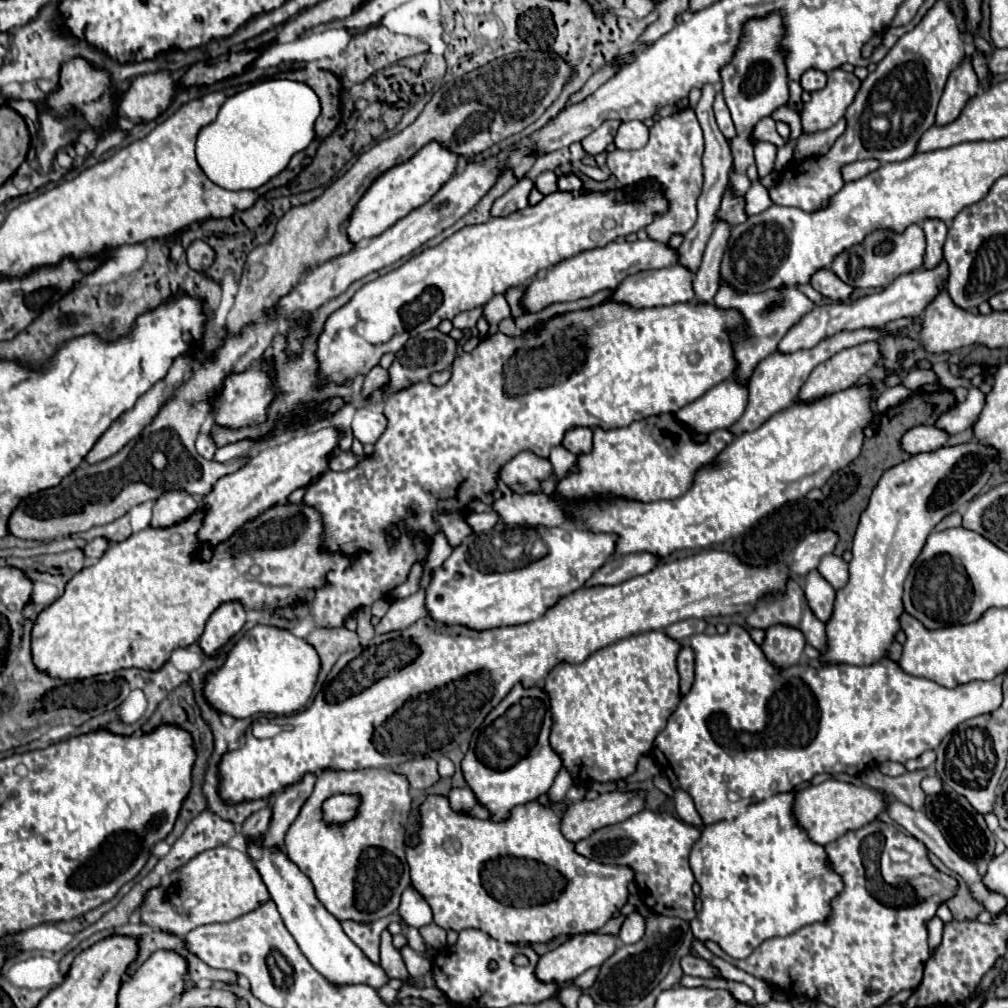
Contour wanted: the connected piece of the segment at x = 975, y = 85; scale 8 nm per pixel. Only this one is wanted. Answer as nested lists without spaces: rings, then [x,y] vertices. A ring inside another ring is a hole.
[[[969,54],[963,58],[963,62],[949,74],[945,92],[941,96],[939,108],[937,108],[937,122],[935,124],[947,124],[953,122],[961,110],[965,108],[967,100],[979,92],[979,80],[973,72],[973,64],[969,60]]]

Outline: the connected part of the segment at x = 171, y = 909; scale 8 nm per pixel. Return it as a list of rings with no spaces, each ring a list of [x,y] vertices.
[[[229,846],[213,848],[209,852],[195,856],[193,860],[189,860],[189,864],[183,864],[175,872],[173,884],[173,892],[169,892],[169,886],[159,884],[157,888],[151,888],[145,894],[139,906],[141,924],[159,928],[167,934],[185,936],[187,932],[203,924],[231,922],[255,910],[261,902],[269,900],[269,892],[247,854],[233,850]]]

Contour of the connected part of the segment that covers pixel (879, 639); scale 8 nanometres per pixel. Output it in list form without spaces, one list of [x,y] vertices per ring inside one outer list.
[[[971,440],[963,446],[911,456],[881,476],[857,526],[849,580],[837,590],[833,614],[825,622],[827,646],[819,656],[823,664],[865,666],[885,656],[895,634],[901,630],[903,582],[925,546],[929,532],[947,514],[967,506],[985,486],[991,472],[999,472],[997,452]]]

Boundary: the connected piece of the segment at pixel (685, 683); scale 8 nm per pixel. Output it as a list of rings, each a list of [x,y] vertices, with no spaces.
[[[683,644],[677,656],[677,670],[681,678],[681,696],[685,696],[691,690],[693,678],[695,678],[695,668],[693,668],[693,650],[689,644]]]

